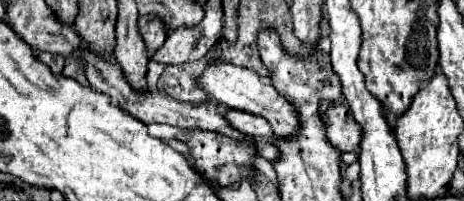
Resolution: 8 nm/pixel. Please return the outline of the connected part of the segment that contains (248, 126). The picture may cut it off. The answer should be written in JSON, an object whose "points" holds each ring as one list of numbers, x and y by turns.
{"points":[[227,109,225,119,239,133,253,135,255,139,269,139,269,137,273,137,271,125,263,117,259,117,259,115,245,113,245,111,237,111,237,109]]}

